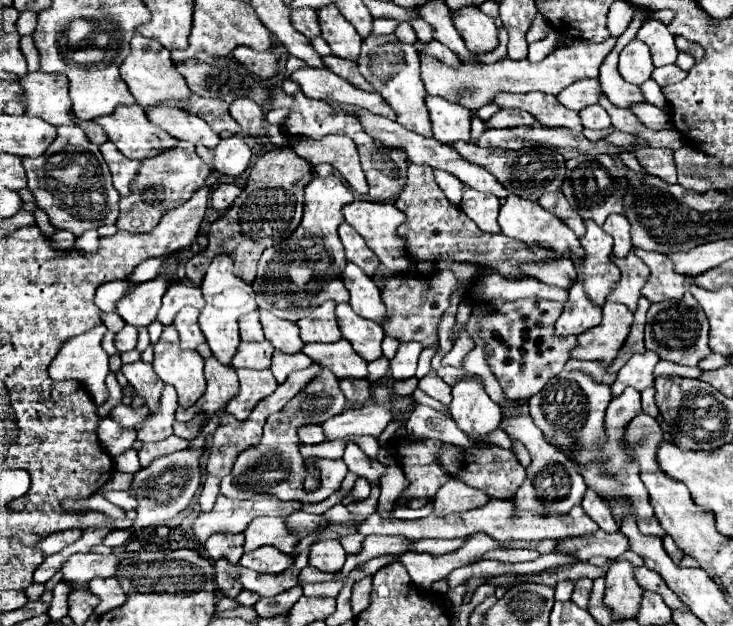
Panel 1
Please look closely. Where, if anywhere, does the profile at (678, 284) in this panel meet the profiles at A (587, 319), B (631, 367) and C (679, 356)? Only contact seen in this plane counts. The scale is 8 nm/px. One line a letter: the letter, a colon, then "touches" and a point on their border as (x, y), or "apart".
A: apart
B: apart
C: touches (670, 299)

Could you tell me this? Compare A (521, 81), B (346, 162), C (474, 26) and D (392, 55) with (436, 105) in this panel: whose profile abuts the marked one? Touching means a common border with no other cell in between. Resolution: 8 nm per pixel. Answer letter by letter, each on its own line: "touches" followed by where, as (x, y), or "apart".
A: touches (450, 101)
B: apart
C: apart
D: touches (428, 114)

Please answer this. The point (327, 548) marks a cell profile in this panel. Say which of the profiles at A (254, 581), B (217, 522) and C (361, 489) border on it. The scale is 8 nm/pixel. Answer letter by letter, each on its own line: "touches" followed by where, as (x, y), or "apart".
A: touches (308, 555)
B: apart
C: apart

